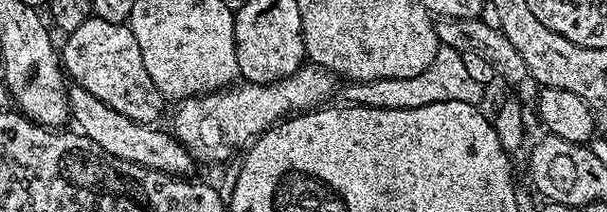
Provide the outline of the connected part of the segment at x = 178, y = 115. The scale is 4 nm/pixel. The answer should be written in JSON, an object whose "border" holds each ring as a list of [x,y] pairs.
{"border":[[[306,63],[292,75],[267,85],[235,83],[214,93],[185,97],[173,106],[172,132],[199,162],[226,161],[237,149],[245,150],[251,142],[287,115],[297,115],[325,106],[335,96],[334,81],[336,82],[335,74],[319,65]]]}

